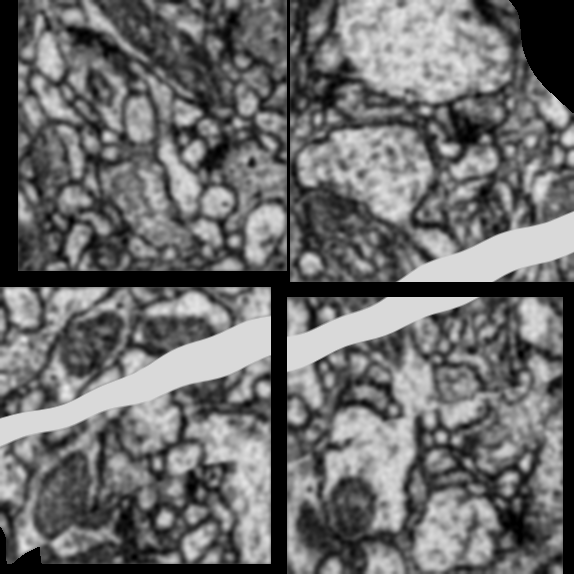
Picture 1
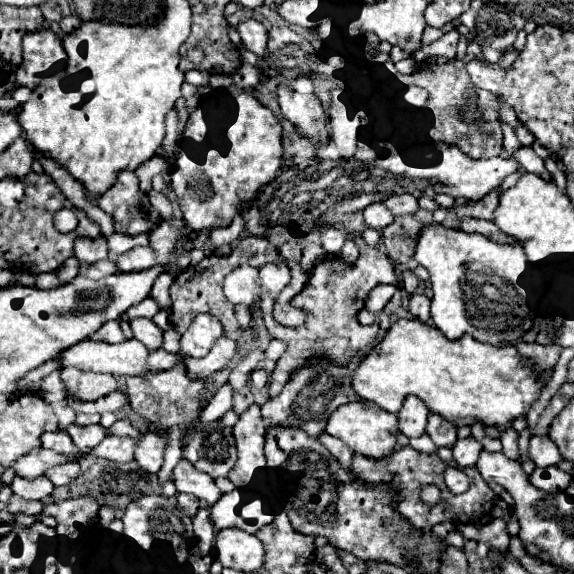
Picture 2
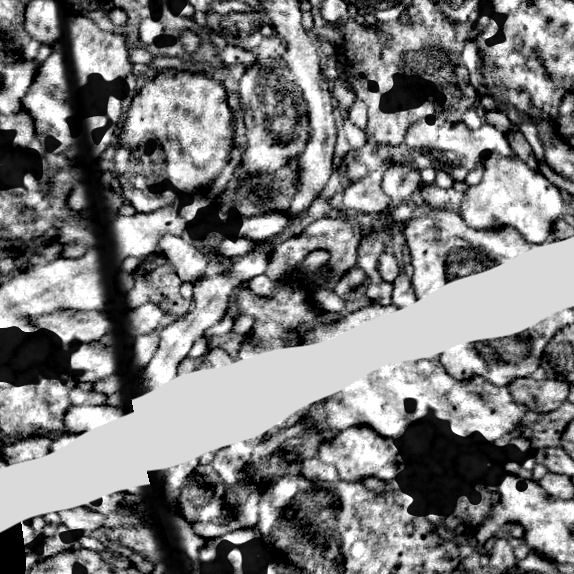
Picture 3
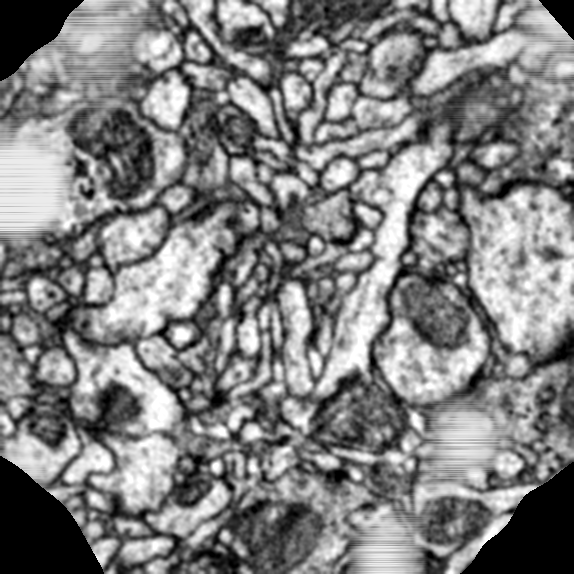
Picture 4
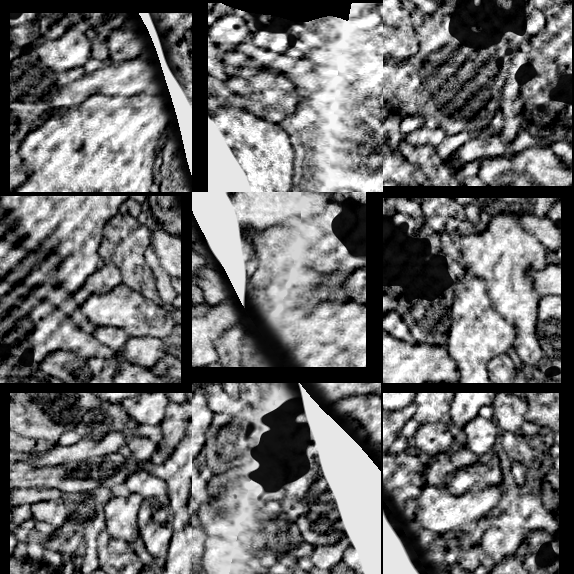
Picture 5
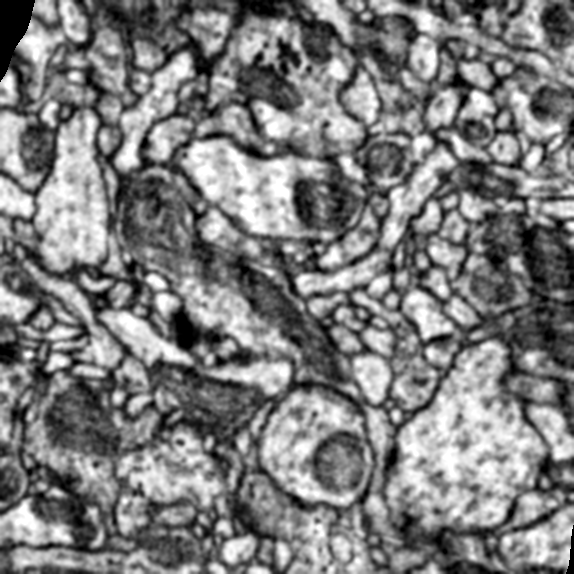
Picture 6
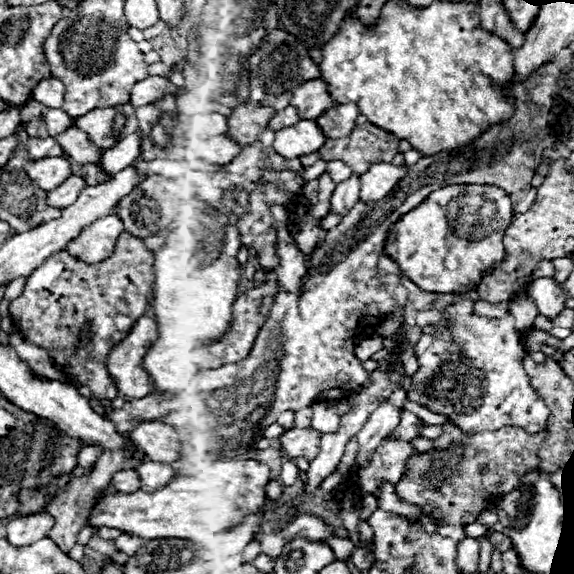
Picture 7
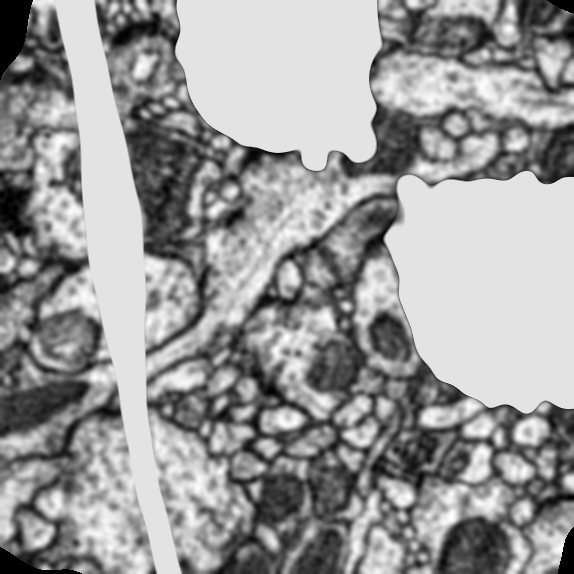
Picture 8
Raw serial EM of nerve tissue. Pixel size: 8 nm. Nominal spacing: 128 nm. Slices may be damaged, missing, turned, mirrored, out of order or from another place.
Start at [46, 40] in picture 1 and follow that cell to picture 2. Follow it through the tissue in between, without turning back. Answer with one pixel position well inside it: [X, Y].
[60, 442]

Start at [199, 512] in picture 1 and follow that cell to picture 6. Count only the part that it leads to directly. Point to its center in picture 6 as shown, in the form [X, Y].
[139, 81]

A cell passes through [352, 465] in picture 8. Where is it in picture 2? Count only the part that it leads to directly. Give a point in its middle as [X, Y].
[120, 450]

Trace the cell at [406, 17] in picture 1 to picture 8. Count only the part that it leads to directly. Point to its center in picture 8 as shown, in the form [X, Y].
[132, 502]

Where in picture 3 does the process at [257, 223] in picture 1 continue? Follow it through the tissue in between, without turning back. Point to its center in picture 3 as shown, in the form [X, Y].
[190, 262]

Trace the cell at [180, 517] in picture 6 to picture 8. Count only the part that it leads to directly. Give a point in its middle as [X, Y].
[20, 109]

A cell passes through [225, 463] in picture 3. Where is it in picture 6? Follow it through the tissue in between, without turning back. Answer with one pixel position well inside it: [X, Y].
[359, 240]

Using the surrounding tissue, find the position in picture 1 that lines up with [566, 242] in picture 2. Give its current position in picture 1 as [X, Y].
[432, 558]

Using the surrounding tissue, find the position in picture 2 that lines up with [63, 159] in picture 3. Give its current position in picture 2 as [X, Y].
[50, 187]

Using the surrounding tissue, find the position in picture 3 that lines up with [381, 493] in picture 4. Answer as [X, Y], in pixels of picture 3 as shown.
[318, 38]

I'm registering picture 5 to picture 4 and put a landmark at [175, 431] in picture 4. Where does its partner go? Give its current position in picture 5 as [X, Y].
[456, 248]

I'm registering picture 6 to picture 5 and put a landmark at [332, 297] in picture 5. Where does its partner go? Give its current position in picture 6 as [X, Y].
[245, 236]

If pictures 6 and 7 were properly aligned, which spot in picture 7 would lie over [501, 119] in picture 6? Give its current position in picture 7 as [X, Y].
[107, 92]

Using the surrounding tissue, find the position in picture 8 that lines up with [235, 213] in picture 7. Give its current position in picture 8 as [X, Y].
[349, 353]

